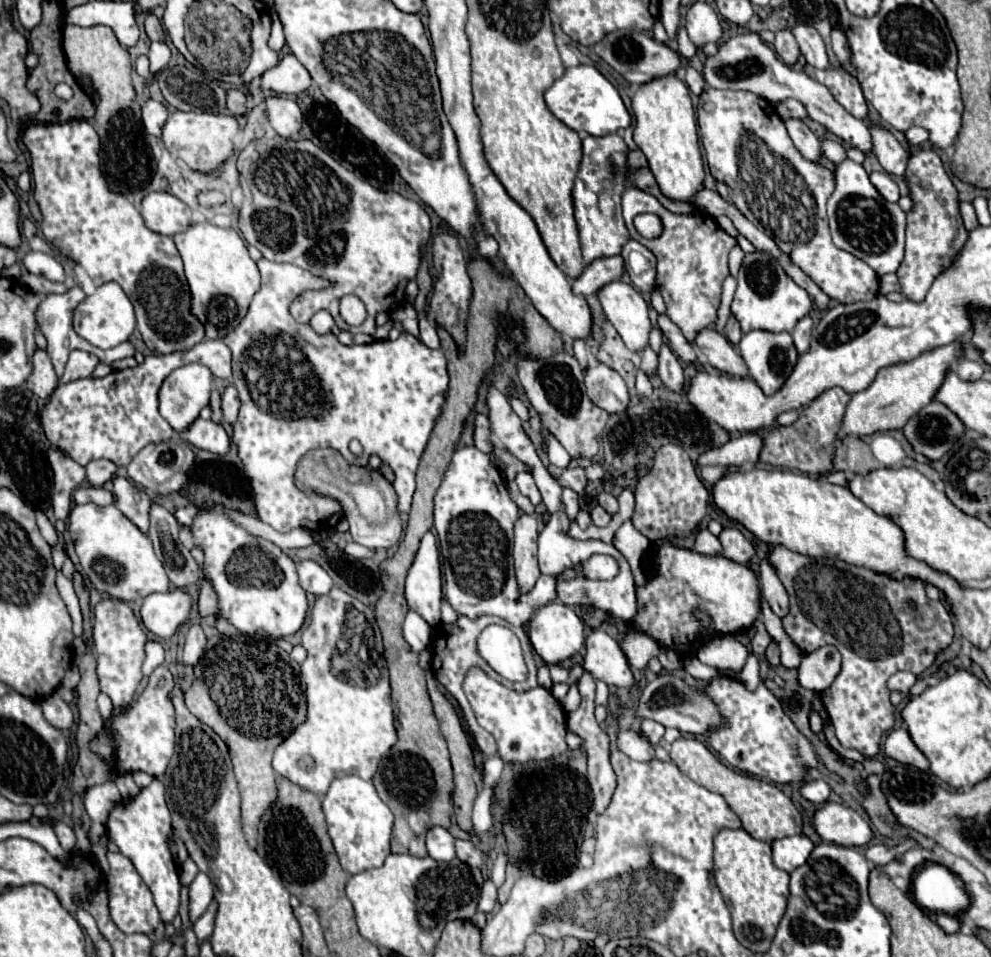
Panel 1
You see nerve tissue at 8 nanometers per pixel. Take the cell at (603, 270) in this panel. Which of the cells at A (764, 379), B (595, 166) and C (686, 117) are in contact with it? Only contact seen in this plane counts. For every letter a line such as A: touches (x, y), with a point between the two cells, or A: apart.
A: apart
B: touches (602, 257)
C: apart

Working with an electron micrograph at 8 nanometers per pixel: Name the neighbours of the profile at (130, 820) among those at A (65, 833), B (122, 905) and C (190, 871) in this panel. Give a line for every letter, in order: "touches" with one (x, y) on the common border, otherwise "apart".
A: apart
B: touches (144, 883)
C: touches (179, 876)

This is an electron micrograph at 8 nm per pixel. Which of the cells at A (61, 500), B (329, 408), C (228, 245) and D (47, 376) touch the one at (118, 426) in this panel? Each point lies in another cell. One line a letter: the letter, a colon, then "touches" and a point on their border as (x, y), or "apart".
A: touches (67, 454)
B: touches (230, 360)
C: touches (213, 338)
D: touches (54, 390)

